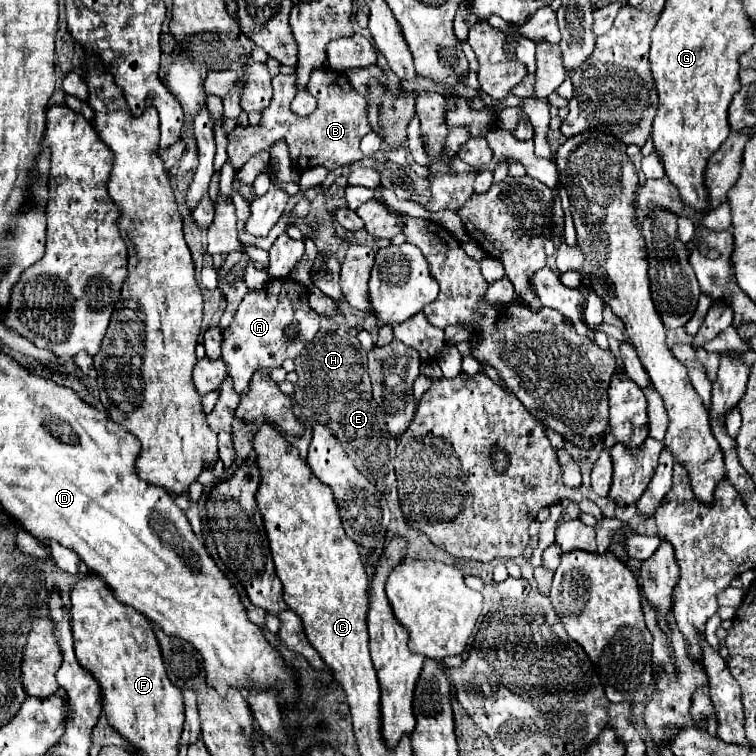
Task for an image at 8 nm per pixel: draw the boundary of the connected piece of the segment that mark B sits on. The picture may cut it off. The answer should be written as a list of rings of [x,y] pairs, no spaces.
[[[326,69],[315,70],[309,79],[309,93],[317,99],[317,111],[309,117],[293,115],[289,103],[297,93],[297,79],[293,75],[277,75],[272,79],[273,96],[269,107],[263,111],[259,125],[237,125],[229,135],[227,157],[235,171],[239,171],[247,159],[261,151],[271,151],[277,141],[285,141],[289,147],[289,155],[293,167],[299,171],[311,167],[325,167],[329,171],[339,169],[343,165],[357,163],[363,153],[359,149],[359,141],[369,133],[365,99],[361,95],[349,95],[353,91],[347,79],[336,79],[336,72]]]

